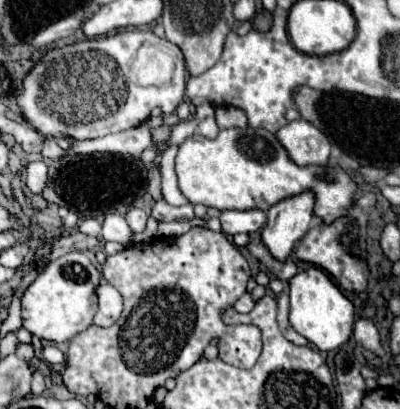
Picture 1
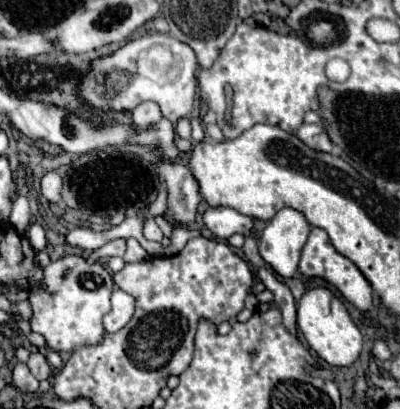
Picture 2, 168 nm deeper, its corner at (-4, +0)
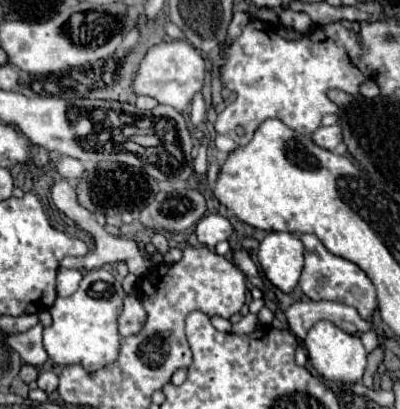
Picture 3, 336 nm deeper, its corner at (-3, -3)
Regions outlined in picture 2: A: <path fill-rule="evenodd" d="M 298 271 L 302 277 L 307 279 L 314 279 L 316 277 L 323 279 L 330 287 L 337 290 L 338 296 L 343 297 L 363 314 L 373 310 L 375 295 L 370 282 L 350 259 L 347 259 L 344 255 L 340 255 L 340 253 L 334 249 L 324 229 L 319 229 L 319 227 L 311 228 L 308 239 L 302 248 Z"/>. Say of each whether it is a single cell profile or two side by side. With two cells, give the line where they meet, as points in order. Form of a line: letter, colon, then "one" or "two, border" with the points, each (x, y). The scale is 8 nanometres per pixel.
A: one

